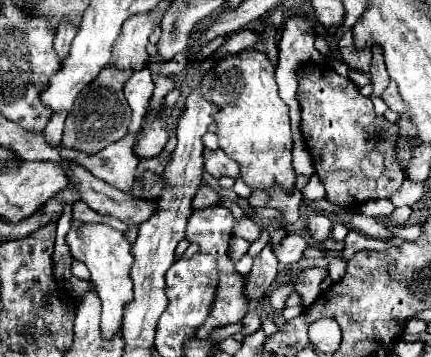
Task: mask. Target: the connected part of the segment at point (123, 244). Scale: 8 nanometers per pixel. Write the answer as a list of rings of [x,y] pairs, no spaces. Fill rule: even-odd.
[[[82,223],[80,227],[72,227],[66,235],[66,243],[76,261],[82,261],[90,269],[90,281],[96,285],[102,305],[100,329],[103,337],[110,337],[120,331],[122,325],[122,307],[130,301],[132,279],[130,269],[134,265],[132,243],[126,235],[108,223]]]

